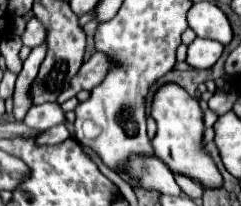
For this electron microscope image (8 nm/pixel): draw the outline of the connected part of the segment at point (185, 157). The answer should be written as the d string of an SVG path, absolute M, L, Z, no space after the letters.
M168 83L154 95L152 117L158 123L158 133L152 141L154 153L164 159L164 163L168 163L174 173L186 175L206 189L222 187L222 175L210 153L204 149L204 113L198 99L190 97L182 87Z

